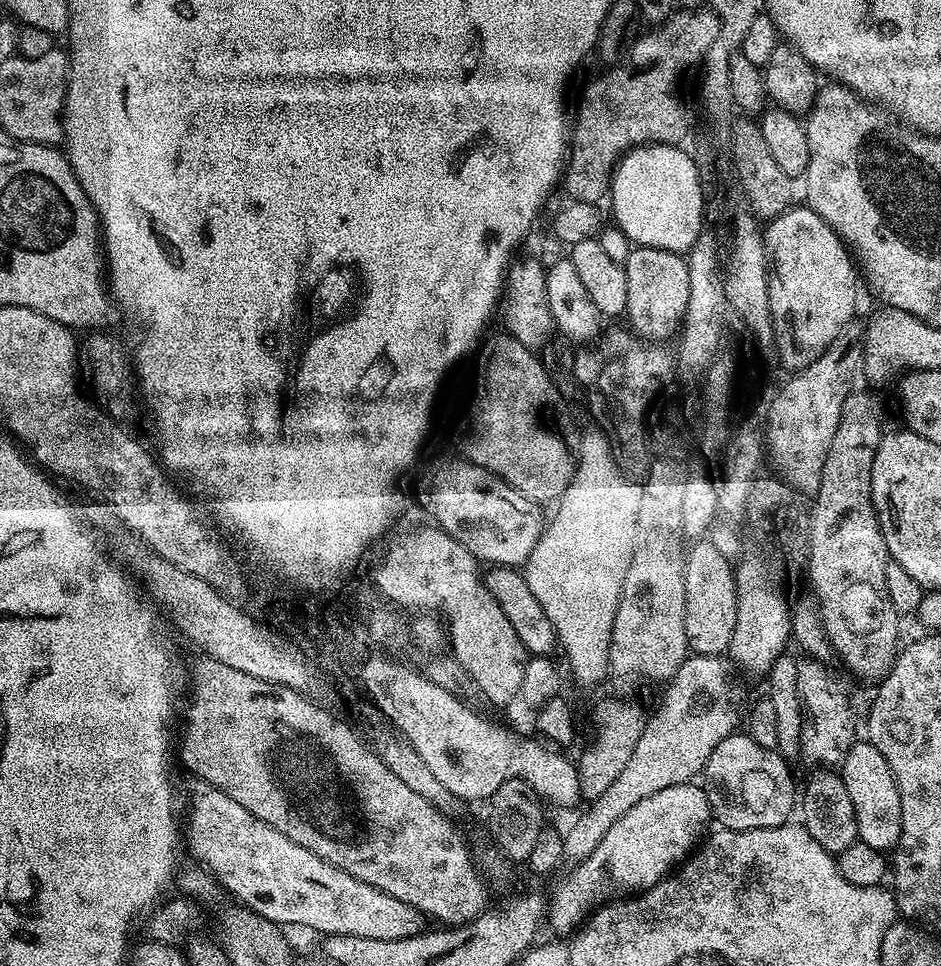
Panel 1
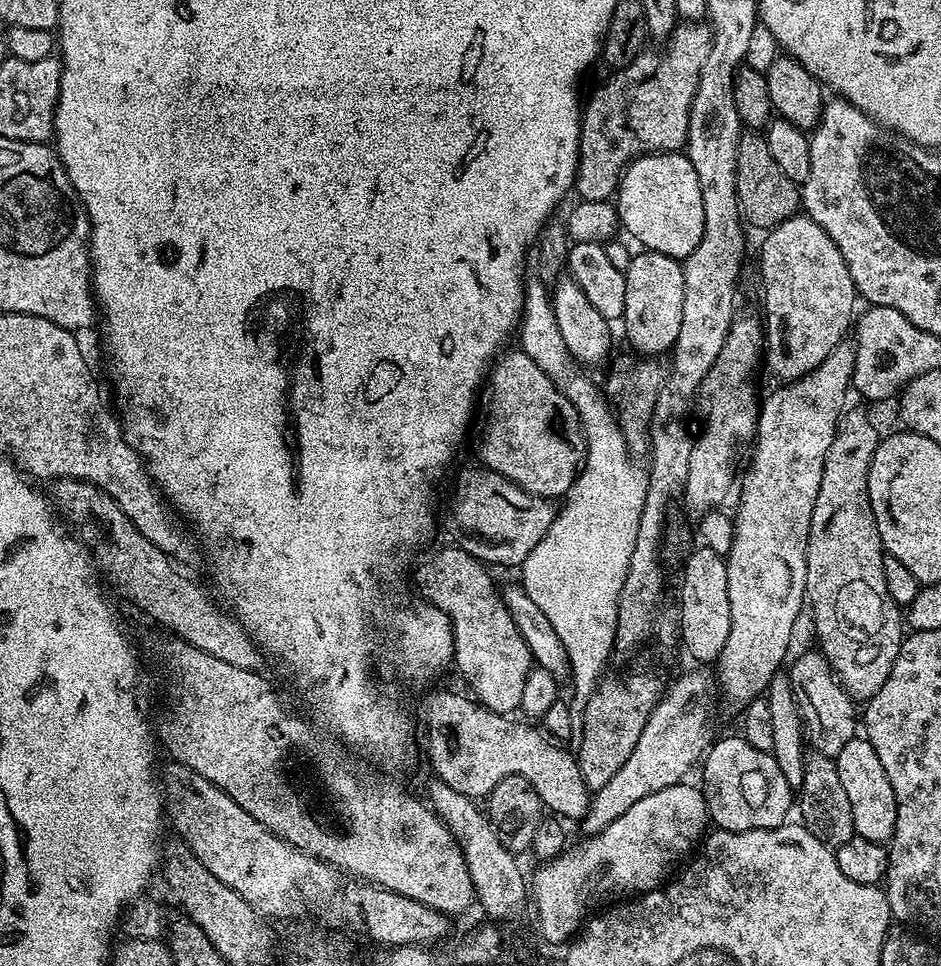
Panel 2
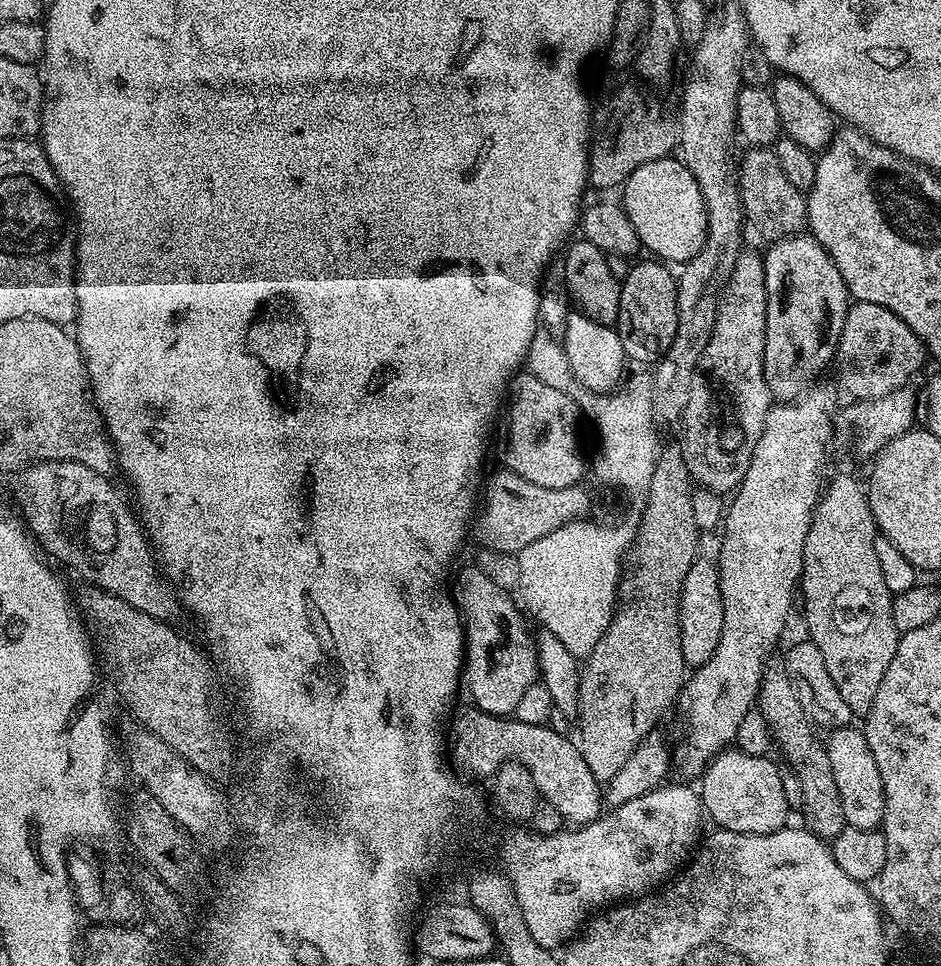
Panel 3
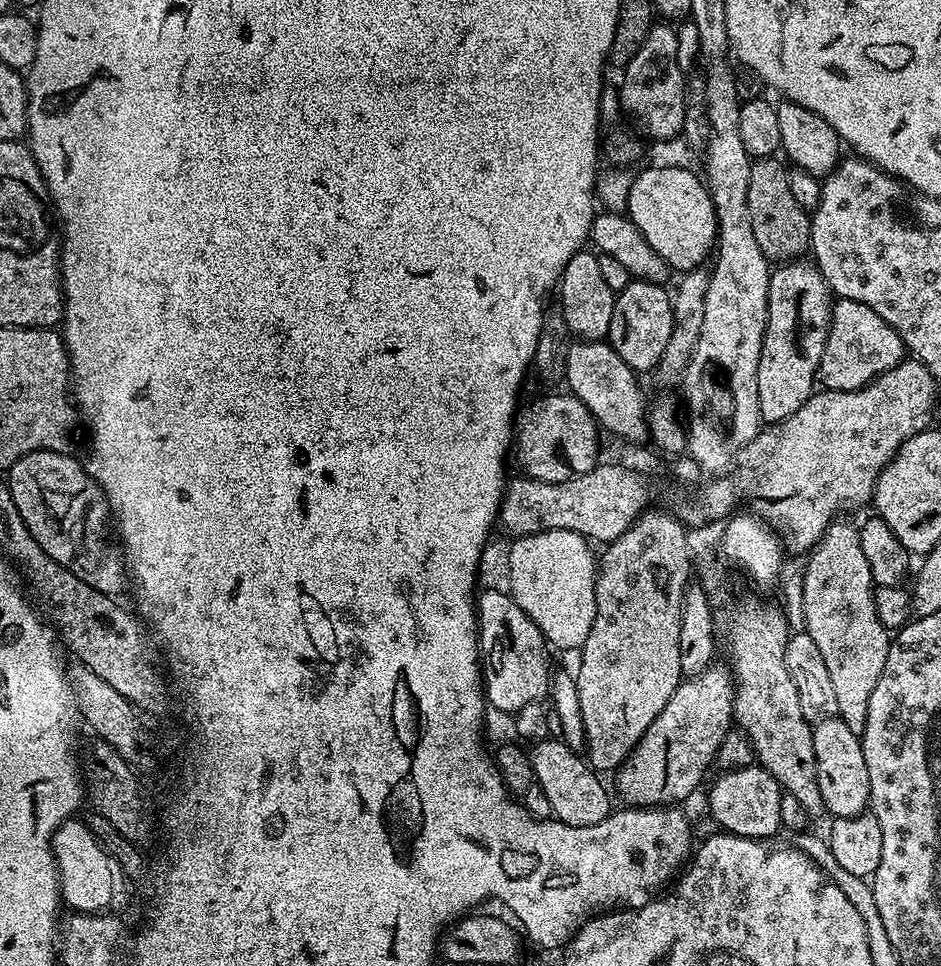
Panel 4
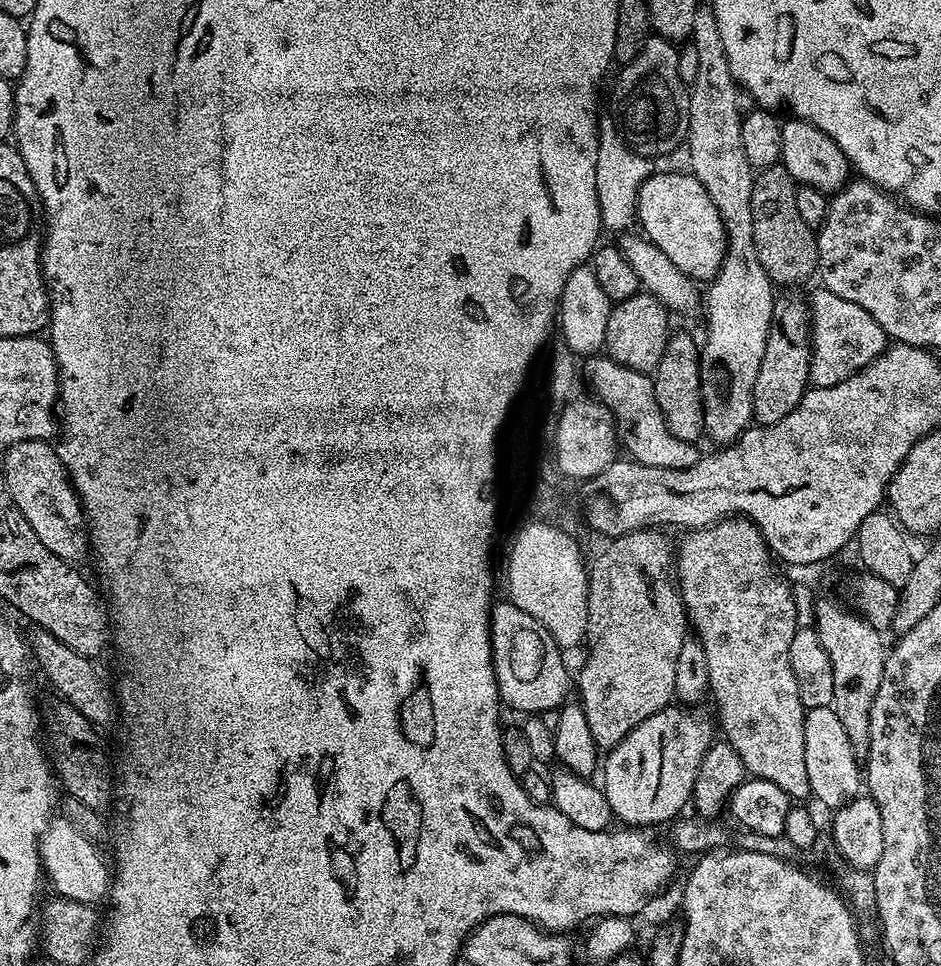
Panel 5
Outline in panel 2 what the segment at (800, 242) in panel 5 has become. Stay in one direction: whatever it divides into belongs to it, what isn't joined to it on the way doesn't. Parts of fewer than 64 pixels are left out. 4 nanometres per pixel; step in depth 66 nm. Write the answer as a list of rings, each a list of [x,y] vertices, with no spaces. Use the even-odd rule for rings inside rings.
[[[748,130],[738,142],[738,158],[736,159],[736,193],[740,199],[740,210],[743,219],[749,225],[763,230],[771,230],[786,218],[797,215],[802,204],[802,192],[798,185],[774,162],[770,155],[770,146],[766,146],[763,135]]]

